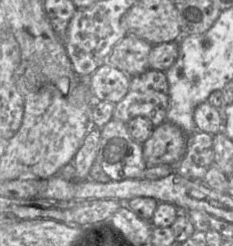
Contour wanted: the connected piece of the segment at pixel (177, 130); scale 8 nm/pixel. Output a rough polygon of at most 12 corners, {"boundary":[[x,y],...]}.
{"boundary":[[170,122],[142,145],[146,167],[176,166],[187,138]]}

